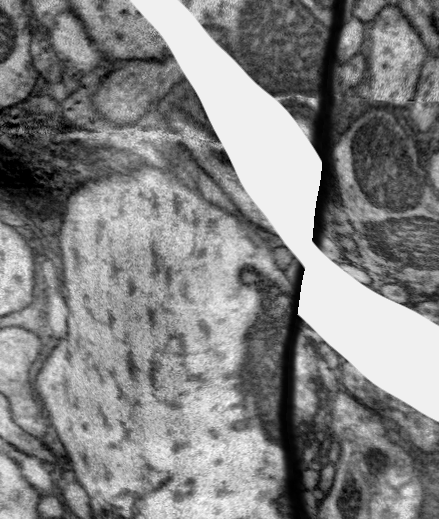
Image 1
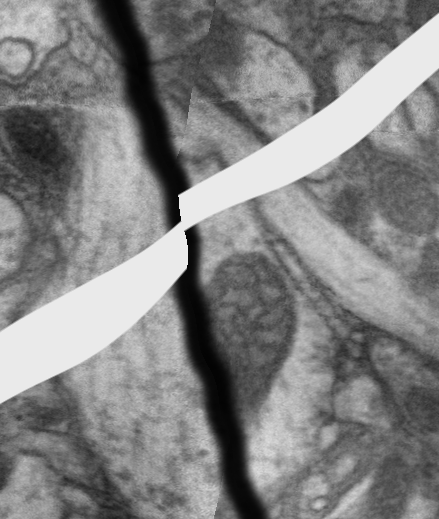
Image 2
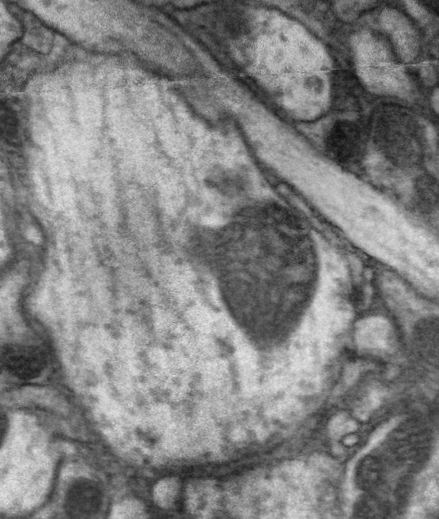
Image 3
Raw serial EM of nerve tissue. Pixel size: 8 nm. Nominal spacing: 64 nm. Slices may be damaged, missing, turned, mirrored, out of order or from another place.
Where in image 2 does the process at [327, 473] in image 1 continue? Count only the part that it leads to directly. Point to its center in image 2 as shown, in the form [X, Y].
[347, 463]

